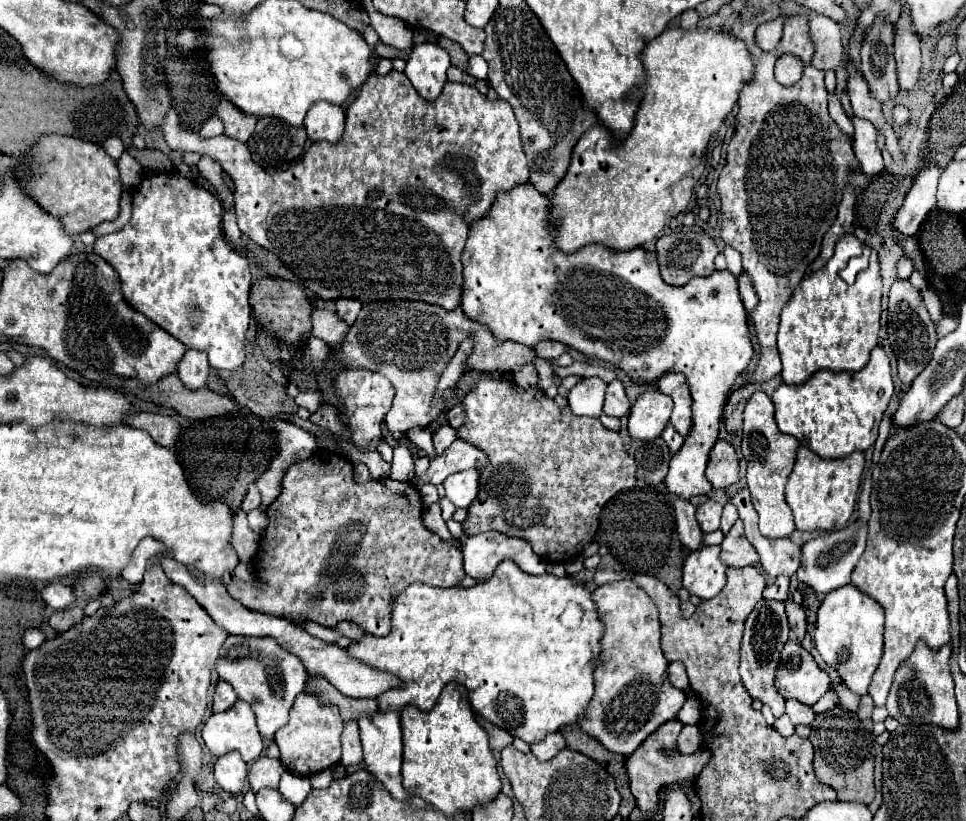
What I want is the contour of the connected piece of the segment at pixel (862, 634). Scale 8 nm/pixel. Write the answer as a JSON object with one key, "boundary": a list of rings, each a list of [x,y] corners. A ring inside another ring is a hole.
{"boundary":[[[853,584],[841,586],[829,592],[821,602],[813,640],[821,658],[839,672],[847,688],[863,696],[883,656],[883,608],[869,596],[863,596]]]}

